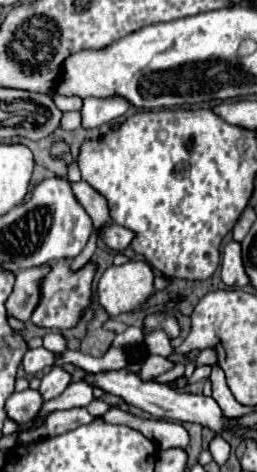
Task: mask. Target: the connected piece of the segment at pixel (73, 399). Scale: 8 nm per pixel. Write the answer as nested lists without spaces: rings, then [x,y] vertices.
[[[79,380],[79,382],[69,384],[61,396],[53,398],[51,402],[45,402],[39,416],[45,416],[47,412],[53,412],[53,410],[86,407],[91,400],[93,400],[93,386],[87,386],[87,382]]]

